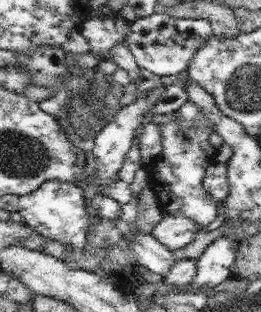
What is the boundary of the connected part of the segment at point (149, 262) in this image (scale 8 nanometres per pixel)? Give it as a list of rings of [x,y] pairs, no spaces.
[[[152,233],[132,235],[129,244],[136,254],[137,262],[150,271],[166,277],[170,273],[170,268],[174,265],[175,259],[172,252],[166,245],[160,244]]]

